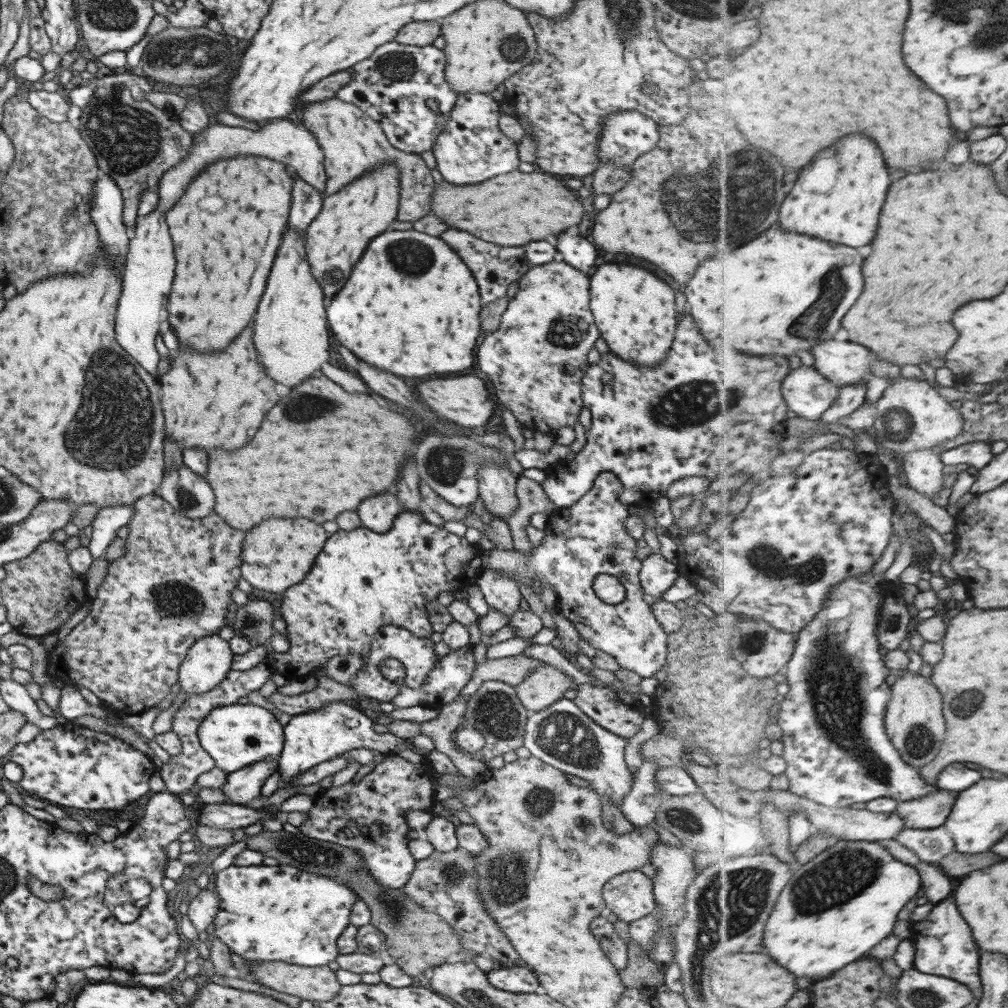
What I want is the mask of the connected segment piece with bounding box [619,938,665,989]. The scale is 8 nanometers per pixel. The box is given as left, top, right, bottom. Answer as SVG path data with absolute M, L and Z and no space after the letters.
M632 938L627 947L628 966L619 971L619 976L625 987L635 989L659 987L665 984L665 974L650 961L649 954L642 950Z

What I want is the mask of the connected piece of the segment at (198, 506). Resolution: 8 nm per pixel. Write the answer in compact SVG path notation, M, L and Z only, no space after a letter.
M184 464L163 472L157 493L186 518L206 518L214 513L214 494L210 484Z

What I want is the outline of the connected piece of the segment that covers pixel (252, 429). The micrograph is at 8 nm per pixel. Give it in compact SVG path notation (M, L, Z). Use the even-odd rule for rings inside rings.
M246 328L244 334L240 334L236 338L236 342L232 342L230 346L226 346L224 350L214 352L214 354L192 352L186 348L175 350L170 370L159 377L158 381L162 384L159 393L165 418L165 438L170 437L176 441L182 450L192 448L194 444L204 450L240 448L254 438L256 430L260 428L262 420L266 418L266 412L278 402L277 382L258 360L258 354L256 354L256 348L252 342L252 328Z

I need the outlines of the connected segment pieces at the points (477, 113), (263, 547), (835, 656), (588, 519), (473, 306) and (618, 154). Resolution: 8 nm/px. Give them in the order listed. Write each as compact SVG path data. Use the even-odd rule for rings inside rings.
M464 93L457 95L457 101L444 130L438 135L432 152L436 158L437 169L444 181L464 186L478 184L492 176L518 170L519 143L508 138L499 127L500 103L488 93Z
M272 518L258 526L254 526L246 534L243 542L243 561L241 576L245 578L254 589L270 593L281 593L295 584L302 582L310 572L318 552L326 542L326 532L320 524L310 522L308 518Z
M859 574L853 576L842 584L837 584L832 589L830 597L820 614L812 621L800 634L798 634L798 642L796 652L793 659L788 664L788 669L785 674L788 676L788 683L791 686L790 692L786 695L785 700L779 705L780 712L775 714L775 719L783 730L782 742L785 746L784 755L789 762L789 769L786 774L790 778L790 789L797 795L811 798L820 804L825 804L834 808L846 808L852 806L852 804L858 804L858 802L869 803L871 800L877 798L895 798L896 800L908 802L910 800L916 800L918 798L924 798L929 794L935 792L938 789L936 784L929 783L923 772L922 768L912 766L899 751L899 748L894 746L892 738L887 733L887 712L891 700L893 697L893 685L890 684L892 668L887 665L885 661L885 655L882 654L883 644L880 642L880 637L877 635L877 628L881 617L882 607L888 596L894 596L898 594L898 590L901 589L902 584L894 584L887 579L887 576L882 575L870 575Z
M604 472L596 478L594 486L579 502L568 508L558 507L549 515L547 526L543 529L544 540L533 546L528 554L518 549L504 550L500 548L487 550L483 553L483 566L492 570L504 570L504 574L517 576L518 580L530 585L532 576L538 581L542 593L541 602L547 610L556 607L564 618L568 618L574 628L578 630L579 638L588 642L594 648L613 656L621 668L632 670L642 678L650 678L661 668L666 666L666 637L662 624L654 617L651 604L644 598L639 570L642 560L636 557L636 539L626 533L625 523L629 517L628 506L622 504L618 497L622 491L622 484L610 472ZM598 574L616 576L626 589L626 598L622 605L605 604L594 594L592 585Z
M390 230L376 235L364 256L351 270L348 282L325 308L329 328L338 342L358 358L404 378L424 378L461 372L474 362L474 348L480 338L480 310L483 308L475 276L460 256L440 237L416 230Z
M624 110L620 114L608 114L601 124L597 158L599 158L600 164L632 166L633 162L642 154L650 152L658 141L658 125L644 114L634 112L634 110Z

